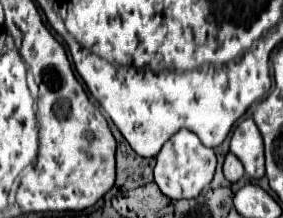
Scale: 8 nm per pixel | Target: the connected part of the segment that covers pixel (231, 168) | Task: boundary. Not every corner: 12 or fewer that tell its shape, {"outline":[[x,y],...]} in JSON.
{"outline":[[231,152],[225,156],[223,174],[237,182],[245,174],[241,162]]}

